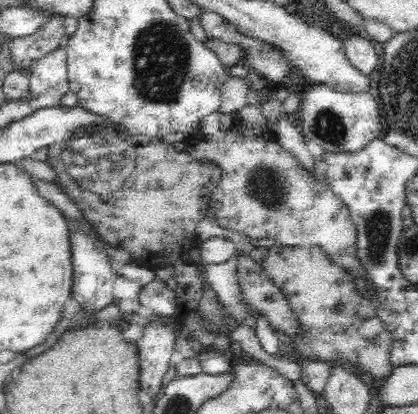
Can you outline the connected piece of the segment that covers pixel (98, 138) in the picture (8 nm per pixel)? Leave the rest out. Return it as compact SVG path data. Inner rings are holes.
M106 120L105 123L100 125L94 124L88 125L87 127L77 127L66 143L58 142L54 143L53 146L49 146L48 163L50 163L52 168L56 170L56 174L58 174L59 181L57 185L62 192L70 196L74 204L86 214L86 218L88 218L89 223L94 227L96 233L100 234L109 244L112 244L112 247L124 249L130 254L130 263L141 265L148 269L157 269L166 264L172 264L172 266L174 266L173 278L178 282L180 290L175 293L177 309L173 317L178 328L181 328L186 319L188 319L190 313L200 312L200 299L202 299L202 293L204 293L204 279L203 274L197 272L195 264L189 259L188 251L192 249L192 246L196 246L199 241L196 225L198 225L198 222L206 215L208 201L210 201L214 189L216 189L218 183L220 183L222 168L218 166L216 162L199 160L186 151L177 151L171 143L162 140L162 138L144 135L128 137L127 134L124 125L114 125L110 120Z

